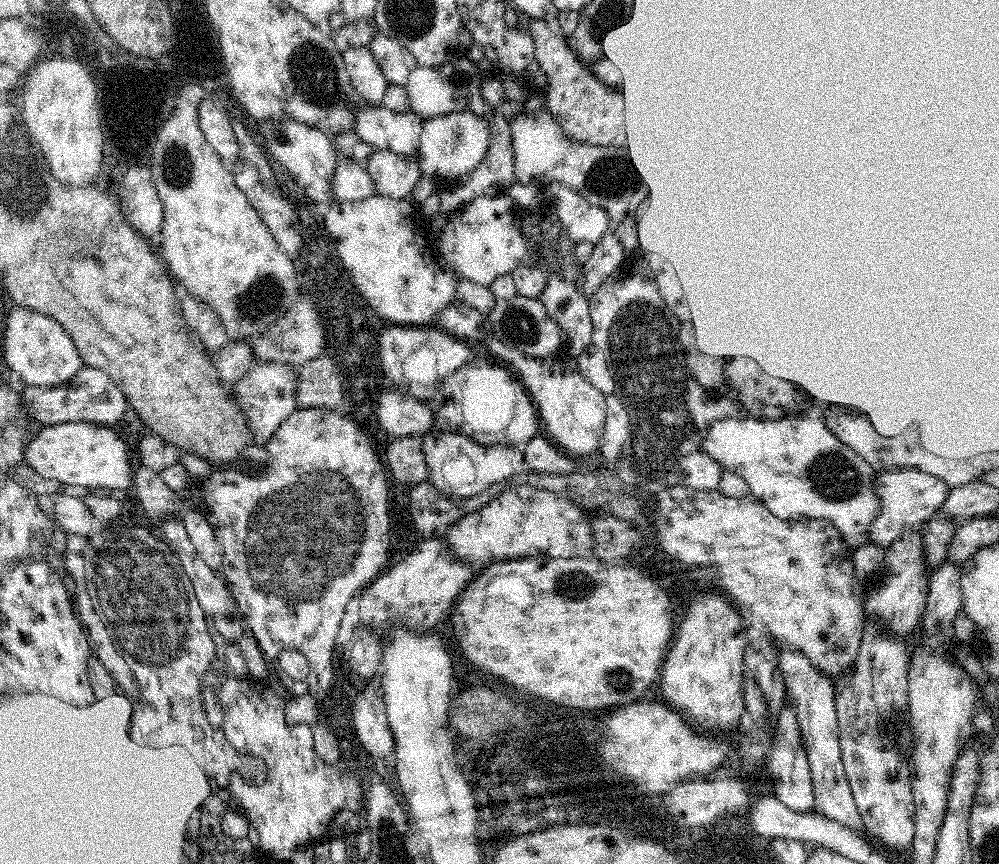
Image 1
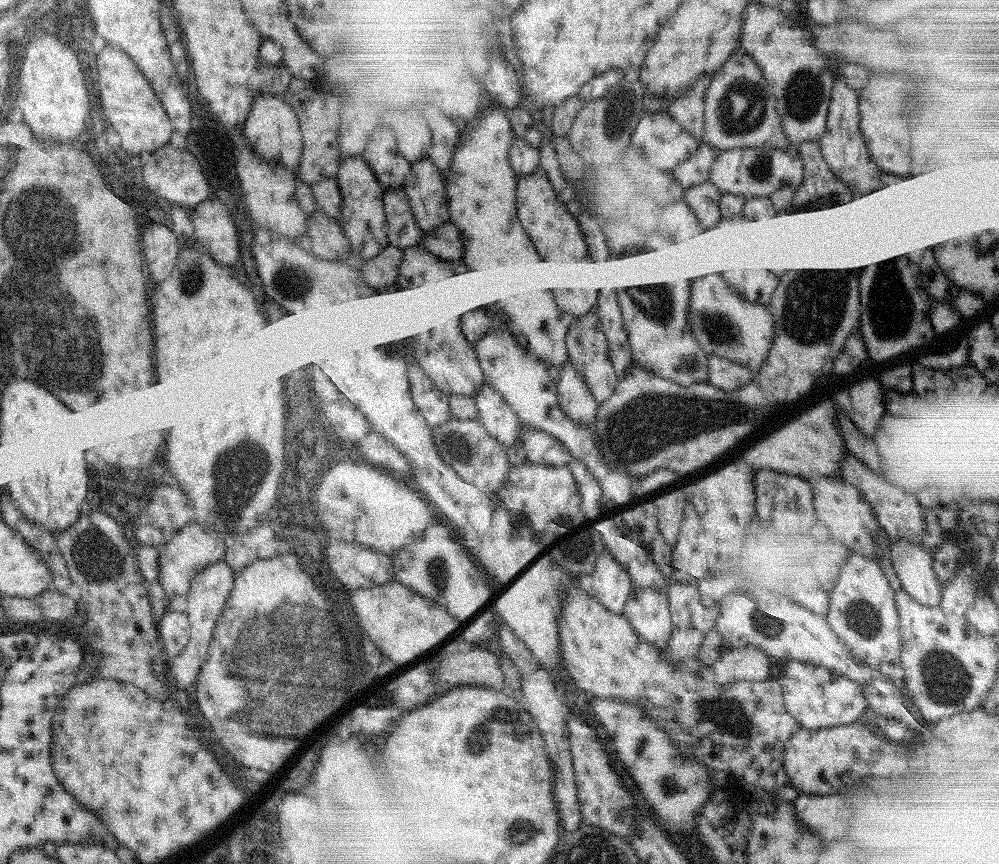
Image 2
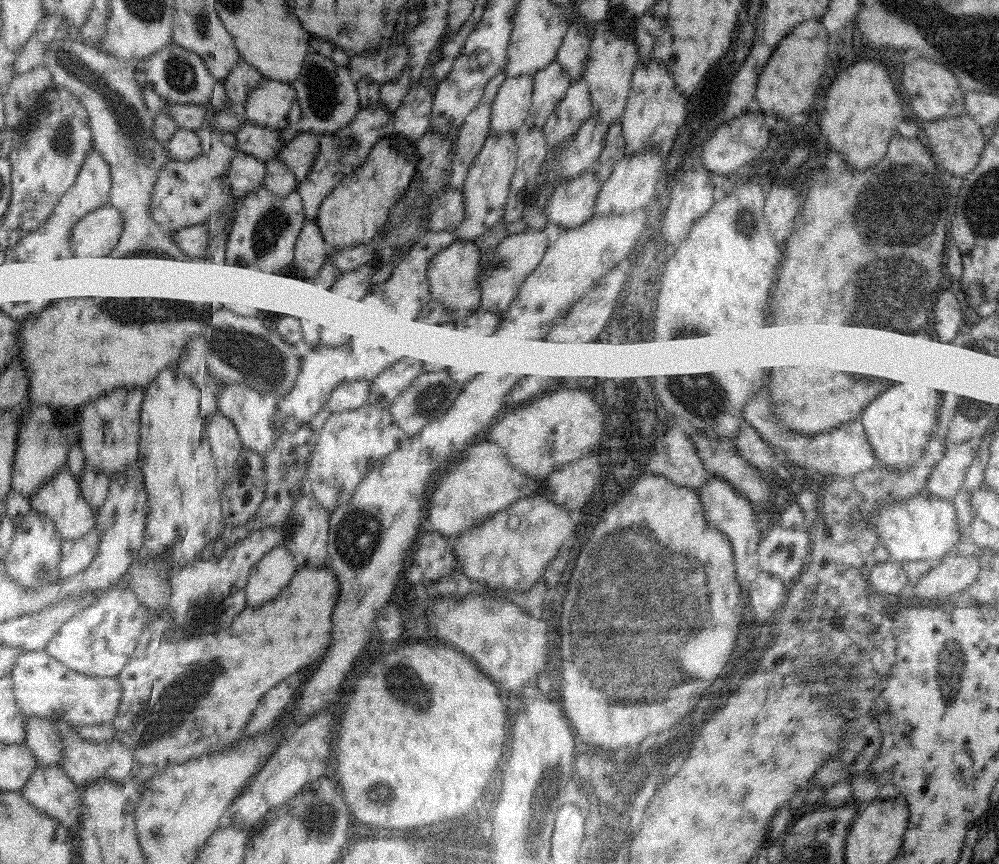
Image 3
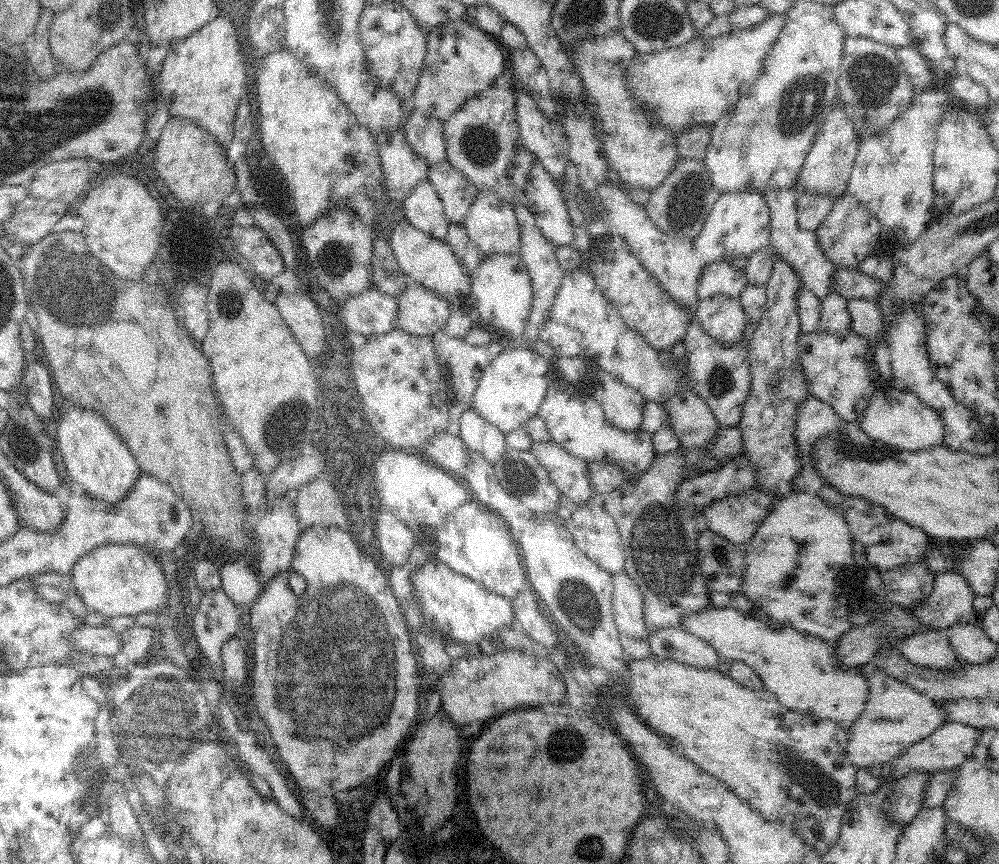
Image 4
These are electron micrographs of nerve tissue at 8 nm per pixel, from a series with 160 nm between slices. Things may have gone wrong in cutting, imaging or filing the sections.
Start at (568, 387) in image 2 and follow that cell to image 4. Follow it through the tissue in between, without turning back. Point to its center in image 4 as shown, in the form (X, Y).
(624, 406)

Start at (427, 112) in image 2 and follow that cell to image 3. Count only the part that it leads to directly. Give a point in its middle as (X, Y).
(473, 132)

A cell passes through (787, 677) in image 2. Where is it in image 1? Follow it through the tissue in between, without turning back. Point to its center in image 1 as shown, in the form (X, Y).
(909, 497)

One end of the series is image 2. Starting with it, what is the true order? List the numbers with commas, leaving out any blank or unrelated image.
2, 3, 4, 1

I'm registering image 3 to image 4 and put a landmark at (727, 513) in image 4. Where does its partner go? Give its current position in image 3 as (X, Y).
(227, 408)

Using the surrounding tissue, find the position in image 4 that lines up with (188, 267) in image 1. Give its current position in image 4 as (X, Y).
(231, 366)

